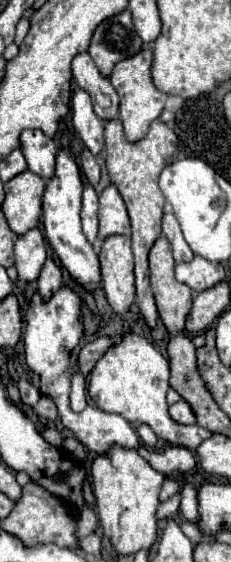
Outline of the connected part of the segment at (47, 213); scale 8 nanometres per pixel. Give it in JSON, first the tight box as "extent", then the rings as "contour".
{"extent":[43,150,101,292],"contour":[[[59,150],[57,154],[57,170],[55,176],[47,182],[47,190],[43,196],[43,228],[45,236],[59,256],[63,268],[69,272],[69,276],[87,292],[93,292],[101,288],[101,270],[99,270],[99,258],[85,238],[81,230],[81,172],[79,166],[75,164],[73,156],[69,150]]]}

